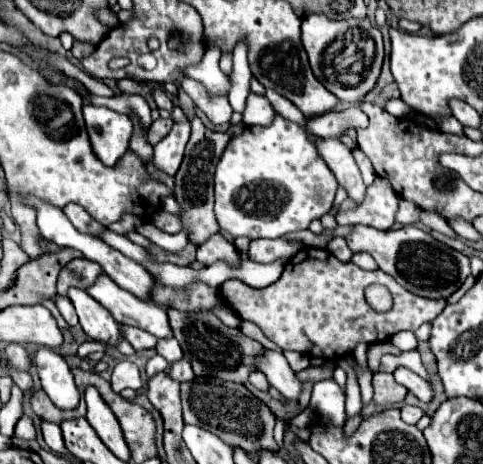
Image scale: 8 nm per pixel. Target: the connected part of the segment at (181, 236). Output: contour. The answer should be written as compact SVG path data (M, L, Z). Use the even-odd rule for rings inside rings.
M142 223L140 227L136 227L136 231L138 231L140 235L144 235L146 239L150 239L152 243L156 243L158 247L170 251L170 253L180 253L180 251L186 247L186 243L188 243L184 231L170 235L170 233L160 231L160 229L154 227L152 223Z

